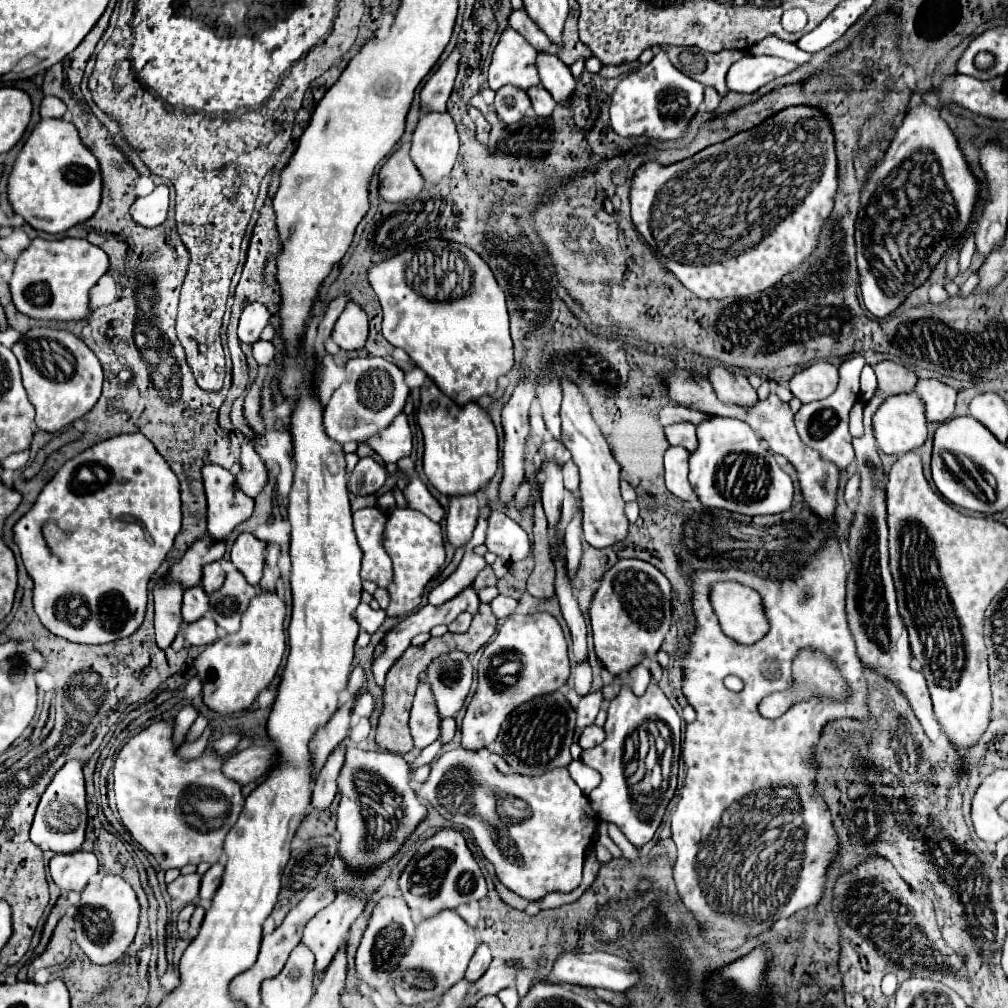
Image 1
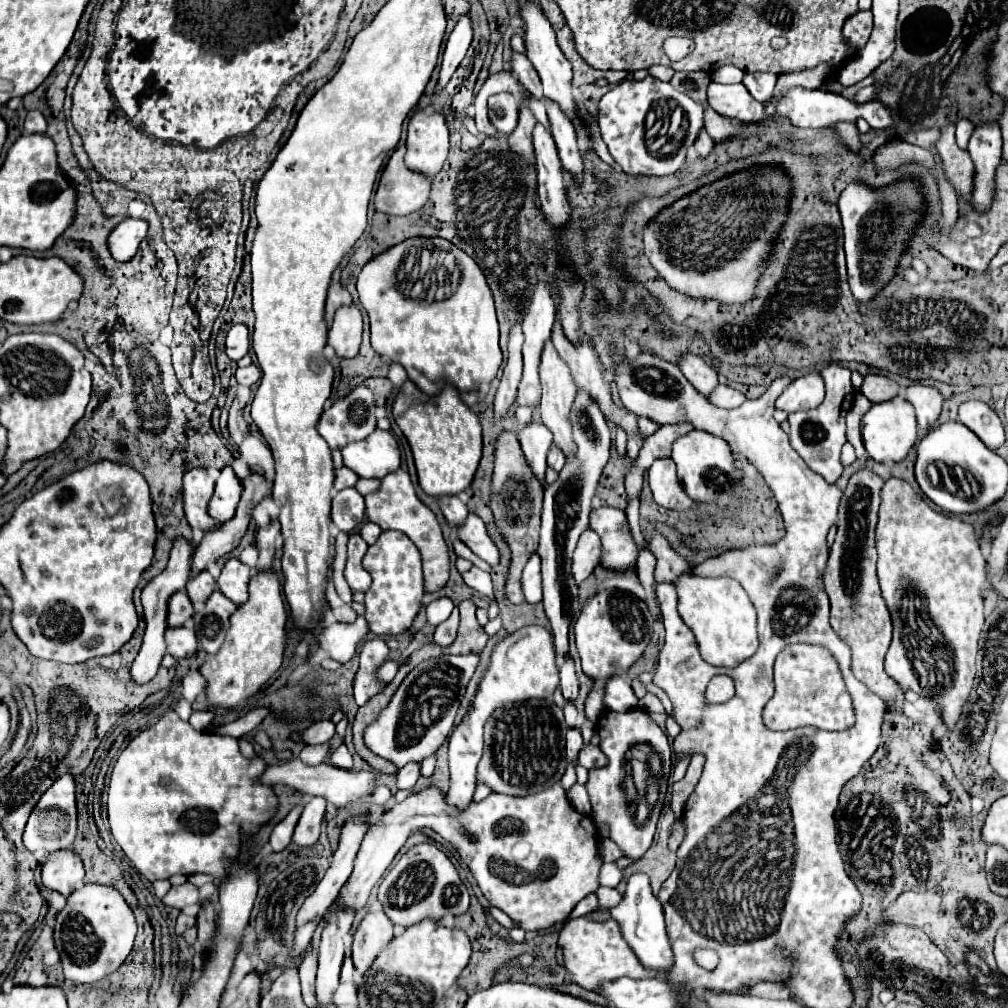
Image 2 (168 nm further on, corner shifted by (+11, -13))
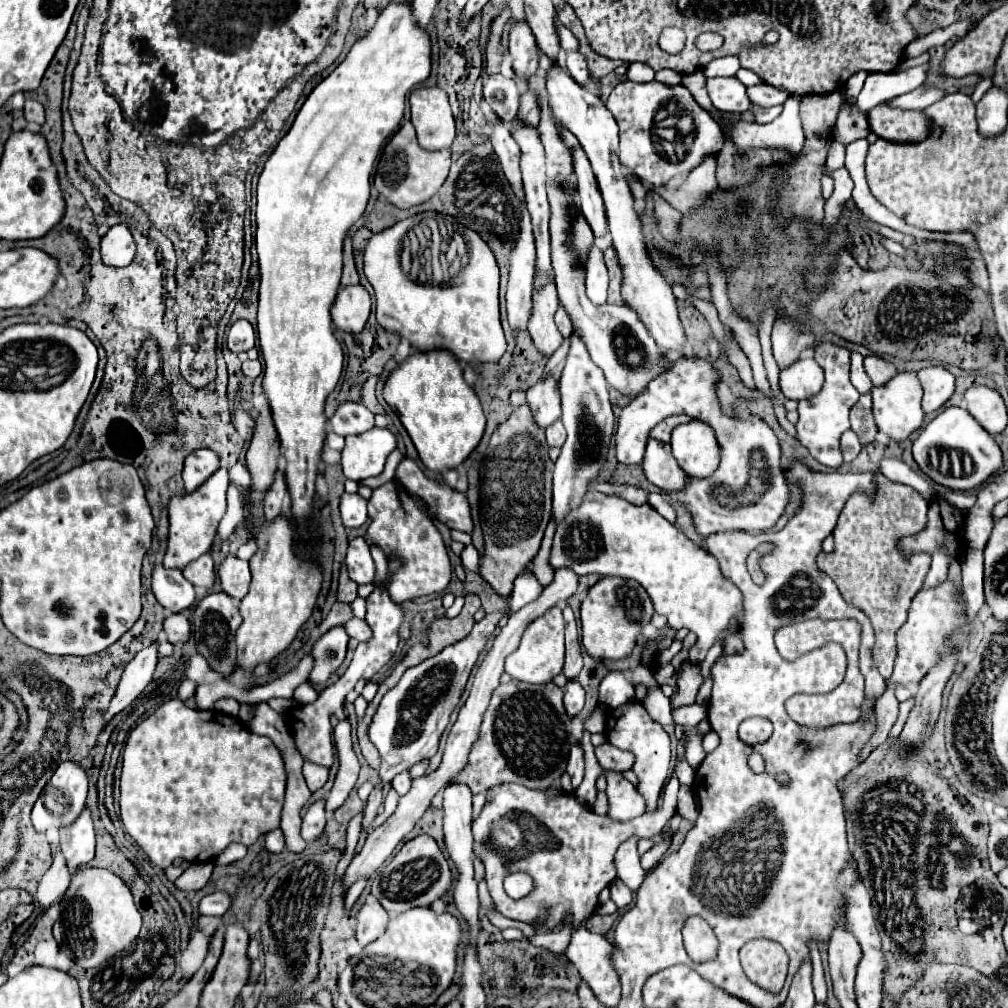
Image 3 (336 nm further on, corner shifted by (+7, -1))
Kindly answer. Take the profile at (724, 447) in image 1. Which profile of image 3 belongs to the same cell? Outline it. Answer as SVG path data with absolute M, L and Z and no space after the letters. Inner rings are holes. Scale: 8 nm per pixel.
M692 420L674 428L672 454L688 476L708 478L720 464L722 448L716 440L714 430L706 422Z

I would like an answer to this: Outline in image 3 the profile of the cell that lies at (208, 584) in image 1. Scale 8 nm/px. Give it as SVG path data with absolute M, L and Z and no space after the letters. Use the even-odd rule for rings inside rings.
M208 552L202 554L202 558L198 558L196 562L192 562L190 566L186 566L182 570L182 574L184 574L184 578L188 582L192 582L192 586L204 588L204 590L212 590L212 586L216 582L216 572L214 572L212 556Z

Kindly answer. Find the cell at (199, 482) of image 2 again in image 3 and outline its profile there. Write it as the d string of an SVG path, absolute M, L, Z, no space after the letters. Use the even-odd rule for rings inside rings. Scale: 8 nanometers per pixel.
M196 450L184 462L184 488L186 492L194 492L200 488L216 470L220 468L220 460L212 450Z

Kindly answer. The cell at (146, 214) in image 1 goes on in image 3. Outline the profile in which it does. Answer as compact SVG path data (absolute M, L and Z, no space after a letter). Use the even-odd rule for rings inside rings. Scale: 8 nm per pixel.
M126 224L112 226L102 238L102 260L110 266L128 266L136 254L136 242Z

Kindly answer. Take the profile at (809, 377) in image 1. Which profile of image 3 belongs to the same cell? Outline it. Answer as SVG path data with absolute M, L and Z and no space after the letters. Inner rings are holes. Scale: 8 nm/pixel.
M804 356L794 366L780 372L780 388L786 398L802 400L822 390L824 370L812 356Z

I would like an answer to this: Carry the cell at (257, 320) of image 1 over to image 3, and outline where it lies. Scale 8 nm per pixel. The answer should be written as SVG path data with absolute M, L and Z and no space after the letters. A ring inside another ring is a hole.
M236 320L228 330L228 348L232 352L246 352L254 348L256 334L248 320Z

